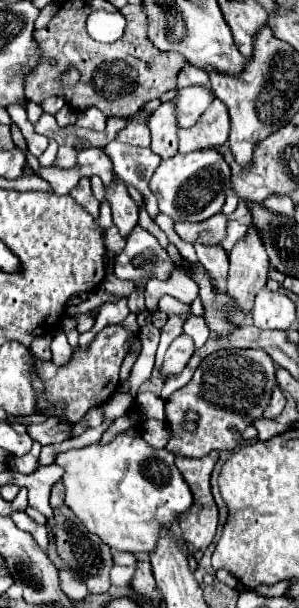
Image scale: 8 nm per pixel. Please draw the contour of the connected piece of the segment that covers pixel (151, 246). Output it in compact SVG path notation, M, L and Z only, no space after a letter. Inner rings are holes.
M137 227L125 237L125 247L115 257L115 275L119 279L147 283L151 277L167 279L173 269L173 261L157 239L149 231Z

